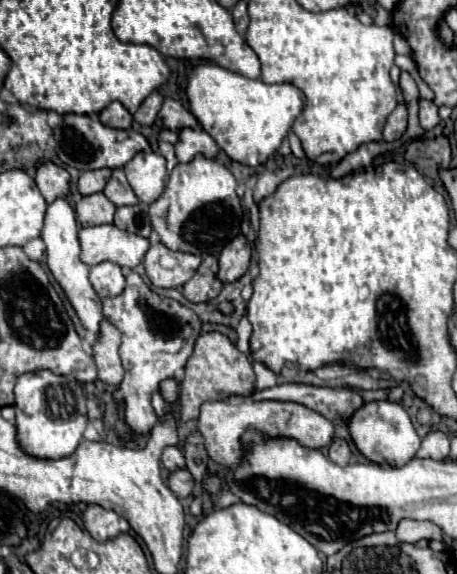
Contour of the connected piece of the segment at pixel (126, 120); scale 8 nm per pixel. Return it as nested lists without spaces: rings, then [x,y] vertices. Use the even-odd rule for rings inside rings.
[[[112,101],[102,113],[100,113],[100,121],[108,127],[114,129],[130,129],[132,125],[132,115],[124,109],[124,105],[120,105],[120,101]]]

